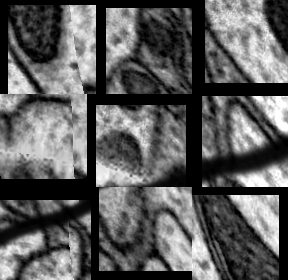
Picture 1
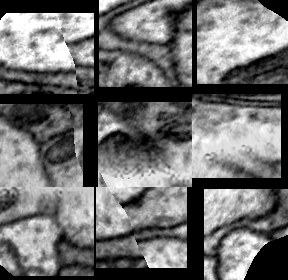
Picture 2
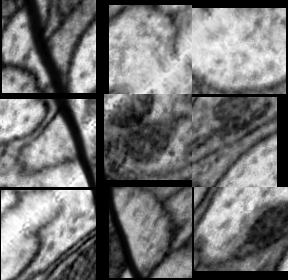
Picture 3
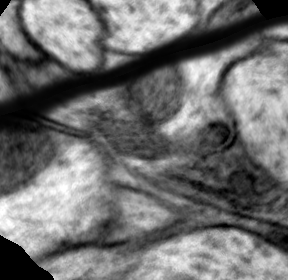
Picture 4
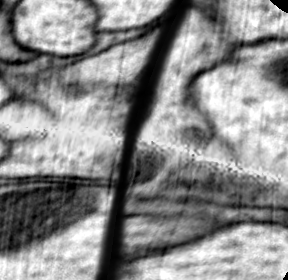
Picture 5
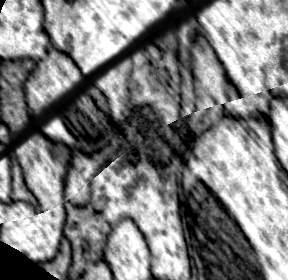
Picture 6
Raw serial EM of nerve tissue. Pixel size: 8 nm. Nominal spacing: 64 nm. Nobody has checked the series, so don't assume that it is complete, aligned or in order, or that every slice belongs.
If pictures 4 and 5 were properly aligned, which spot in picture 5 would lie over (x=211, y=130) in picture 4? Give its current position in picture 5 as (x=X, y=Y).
(x=184, y=134)

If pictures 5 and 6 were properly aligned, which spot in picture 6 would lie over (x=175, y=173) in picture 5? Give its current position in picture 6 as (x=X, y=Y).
(x=161, y=93)

